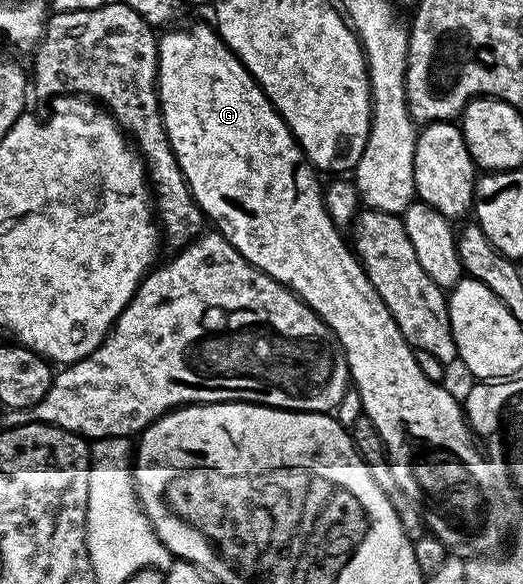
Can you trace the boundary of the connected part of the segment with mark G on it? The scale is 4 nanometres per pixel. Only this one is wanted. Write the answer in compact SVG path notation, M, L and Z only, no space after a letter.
M211 24L192 25L189 29L176 28L169 28L159 34L156 88L160 94L162 123L166 127L166 135L170 139L170 147L174 151L174 159L178 159L178 167L186 179L188 189L192 192L192 197L195 199L197 207L201 209L205 218L211 224L212 221L216 224L213 226L255 269L261 269L267 277L272 277L280 285L292 290L335 333L336 341L343 347L344 358L348 361L348 376L351 384L359 391L360 398L364 404L364 416L370 418L374 423L374 427L378 427L378 435L382 435L384 450L388 453L388 466L394 475L394 480L398 482L398 487L402 487L402 491L406 491L406 495L410 495L410 499L414 504L420 506L421 510L427 514L427 532L437 536L446 549L456 555L488 555L499 550L496 548L499 547L500 540L504 537L504 501L500 498L499 487L496 486L496 473L492 470L491 463L480 454L479 447L475 445L477 442L474 440L472 430L468 428L468 422L458 397L456 401L455 395L450 390L443 389L445 386L441 382L431 381L426 379L426 375L422 375L422 367L418 367L416 354L412 346L402 335L398 323L394 323L386 303L382 303L378 291L370 283L359 257L350 248L345 234L344 237L340 234L343 232L333 221L332 216L328 213L328 208L324 206L324 189L322 188L322 181L320 185L319 179L316 178L319 177L317 170L313 169L308 158L300 150L296 137L282 119L280 112L273 107L268 96L260 90L259 83L248 74L248 68L228 48L227 43L222 40Z

